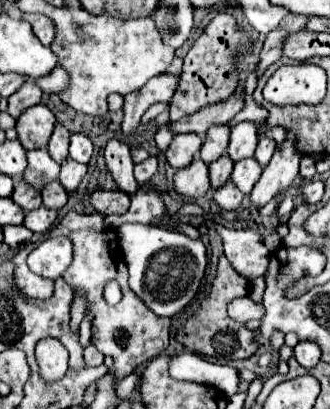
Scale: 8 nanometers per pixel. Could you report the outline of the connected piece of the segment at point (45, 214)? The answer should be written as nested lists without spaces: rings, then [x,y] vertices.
[[[39,207],[39,209],[35,209],[35,211],[25,213],[25,221],[23,221],[23,225],[25,225],[29,231],[45,233],[45,231],[49,231],[49,229],[53,227],[55,219],[57,219],[57,211]]]

